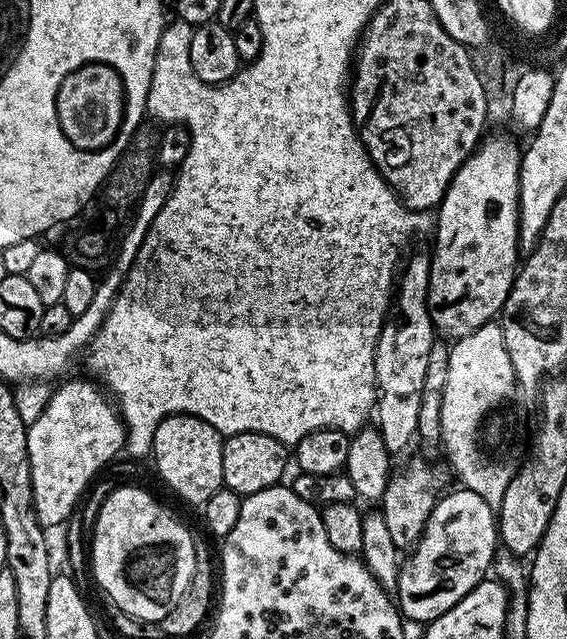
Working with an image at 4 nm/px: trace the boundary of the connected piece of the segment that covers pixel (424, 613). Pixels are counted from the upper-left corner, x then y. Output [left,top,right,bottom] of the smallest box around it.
[396,487,500,623]

